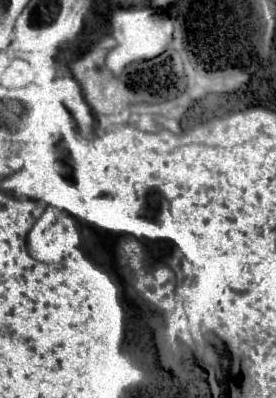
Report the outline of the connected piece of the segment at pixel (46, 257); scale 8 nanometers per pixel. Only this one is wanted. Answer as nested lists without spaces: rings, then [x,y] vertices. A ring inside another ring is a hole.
[[[46,208],[44,214],[36,220],[28,234],[28,252],[40,262],[62,262],[68,250],[74,250],[80,244],[80,230],[78,220],[70,218],[70,214],[58,210],[58,208]]]

